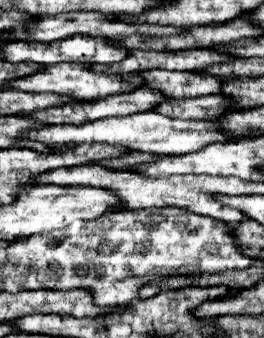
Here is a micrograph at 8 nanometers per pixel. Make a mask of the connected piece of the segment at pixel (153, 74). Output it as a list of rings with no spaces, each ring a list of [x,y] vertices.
[[[150,70],[150,72],[142,72],[140,76],[146,78],[144,84],[146,88],[160,90],[170,98],[218,94],[222,80],[218,76],[204,76],[198,72],[170,72],[170,70]]]

